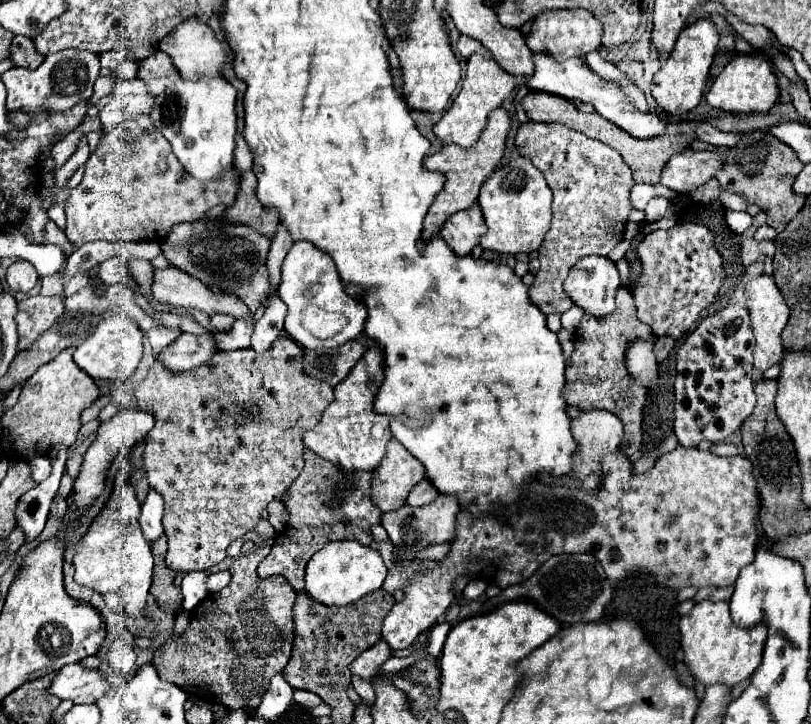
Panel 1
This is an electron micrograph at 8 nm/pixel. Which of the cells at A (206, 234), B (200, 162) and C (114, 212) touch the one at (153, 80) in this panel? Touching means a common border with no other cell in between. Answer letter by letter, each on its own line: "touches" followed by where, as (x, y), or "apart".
A: apart
B: touches (167, 87)
C: apart

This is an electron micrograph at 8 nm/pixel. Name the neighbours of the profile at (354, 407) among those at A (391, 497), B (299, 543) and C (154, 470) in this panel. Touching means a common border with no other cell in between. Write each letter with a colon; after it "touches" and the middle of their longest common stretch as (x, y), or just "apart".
A: touches (385, 454)
B: touches (336, 464)
C: touches (318, 420)

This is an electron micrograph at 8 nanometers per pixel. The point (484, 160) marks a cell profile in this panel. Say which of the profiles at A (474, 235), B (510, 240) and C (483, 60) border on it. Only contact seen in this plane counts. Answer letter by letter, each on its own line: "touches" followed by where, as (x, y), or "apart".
A: touches (455, 212)
B: touches (483, 183)
C: touches (479, 135)

